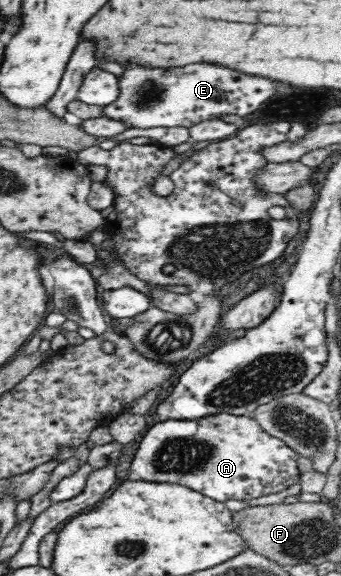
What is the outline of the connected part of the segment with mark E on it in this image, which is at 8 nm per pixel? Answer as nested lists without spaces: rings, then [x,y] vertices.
[[[189,64],[183,68],[139,68],[127,66],[119,80],[119,98],[102,107],[103,114],[135,128],[171,128],[193,126],[203,121],[219,119],[223,114],[247,116],[271,98],[277,84],[257,76],[239,74],[215,64]]]

